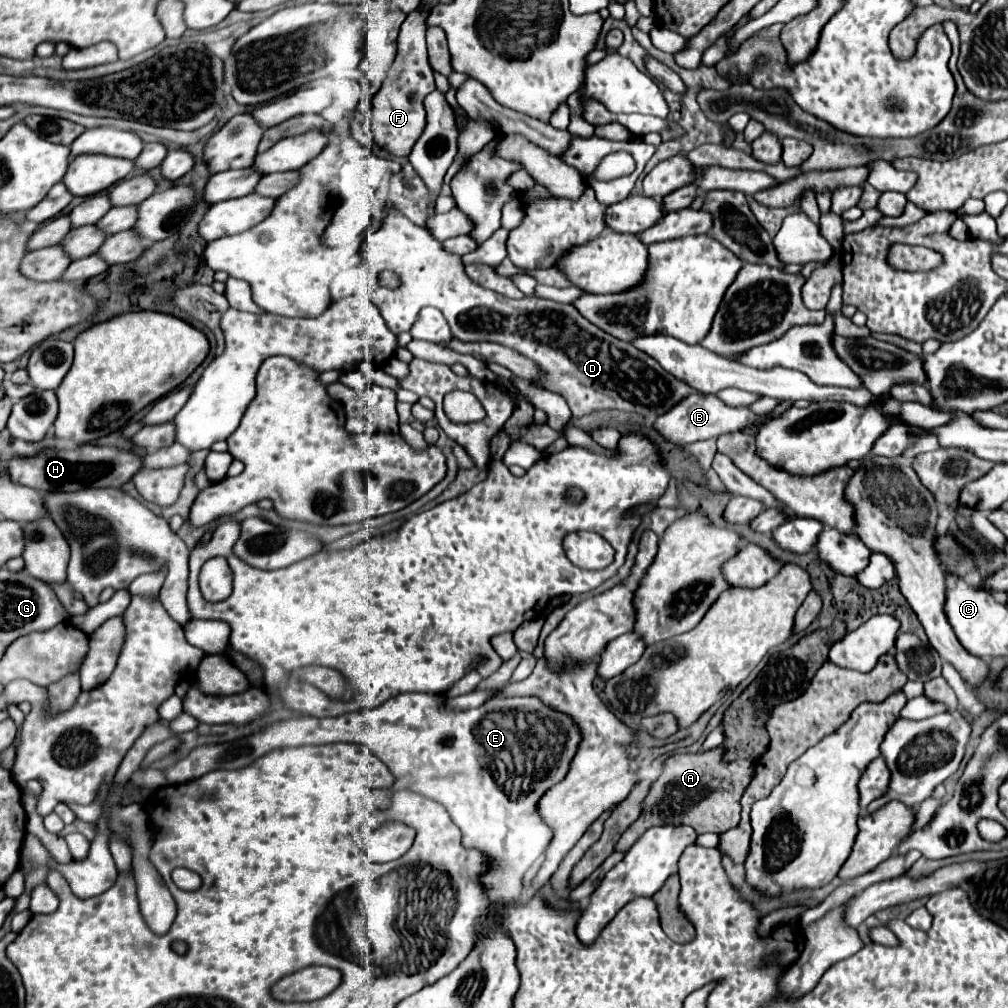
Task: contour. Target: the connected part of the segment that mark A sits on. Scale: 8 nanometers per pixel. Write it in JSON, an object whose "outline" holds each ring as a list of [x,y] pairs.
{"outline":[[[724,747],[700,753],[672,755],[664,773],[652,783],[642,815],[622,833],[616,851],[628,851],[636,839],[654,825],[690,825],[698,833],[724,833],[740,821],[740,797],[750,783],[750,767],[744,763],[722,763]]]}

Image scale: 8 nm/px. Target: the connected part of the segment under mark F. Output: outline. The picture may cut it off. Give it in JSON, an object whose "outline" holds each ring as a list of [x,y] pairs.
{"outline":[[[420,9],[414,15],[408,15],[406,21],[400,27],[398,33],[398,53],[392,63],[392,71],[386,77],[386,87],[380,87],[380,91],[374,97],[372,107],[372,137],[380,149],[386,149],[388,153],[396,157],[408,157],[410,147],[414,145],[414,139],[424,131],[426,127],[426,111],[424,111],[424,97],[436,89],[434,85],[434,73],[430,71],[430,63],[426,59],[426,15]]]}

